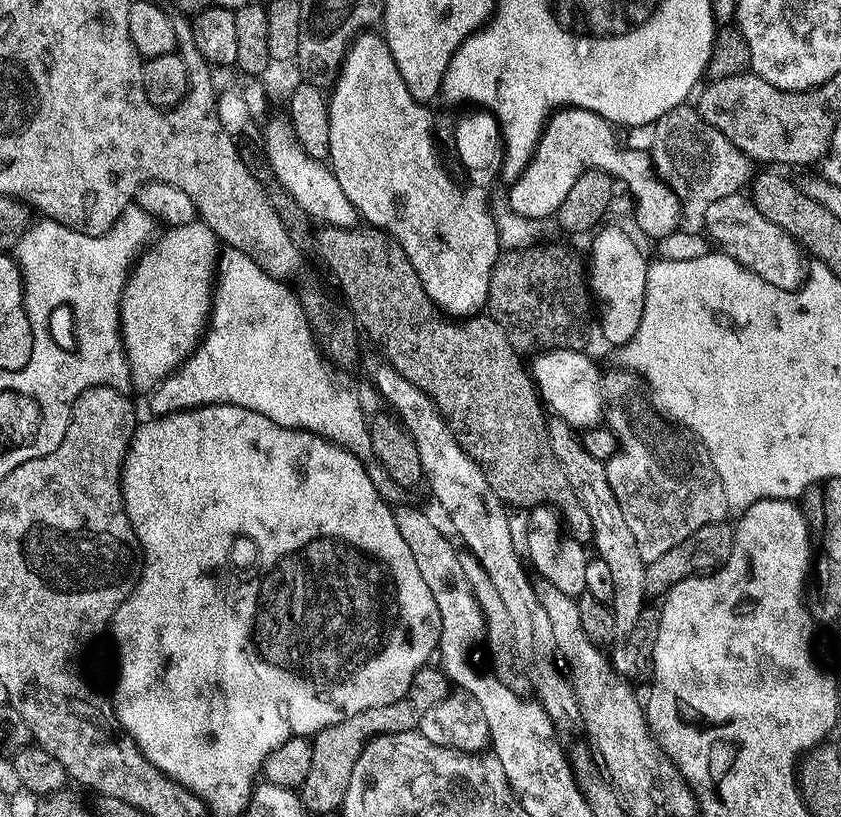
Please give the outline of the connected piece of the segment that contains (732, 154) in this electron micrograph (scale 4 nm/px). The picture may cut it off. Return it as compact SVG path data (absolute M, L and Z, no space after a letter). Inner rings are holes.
M682 103L674 110L662 114L662 118L653 124L652 140L648 145L648 153L652 159L653 171L660 168L660 148L668 148L668 156L672 156L672 164L676 164L676 172L696 188L696 196L708 196L708 202L718 202L718 198L737 195L740 188L749 183L750 161L724 137L723 132L710 127L700 119L695 107L688 108Z

